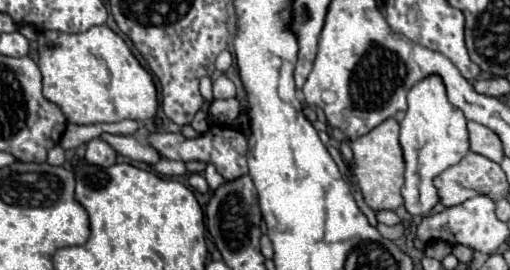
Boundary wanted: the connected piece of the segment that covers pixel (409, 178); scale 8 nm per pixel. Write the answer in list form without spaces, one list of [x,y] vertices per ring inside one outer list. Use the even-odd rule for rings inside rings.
[[[428,75],[408,91],[408,109],[400,123],[400,145],[406,161],[406,183],[402,187],[404,207],[410,215],[426,215],[438,203],[438,191],[432,179],[468,153],[466,117],[458,107],[450,105],[440,75]]]

